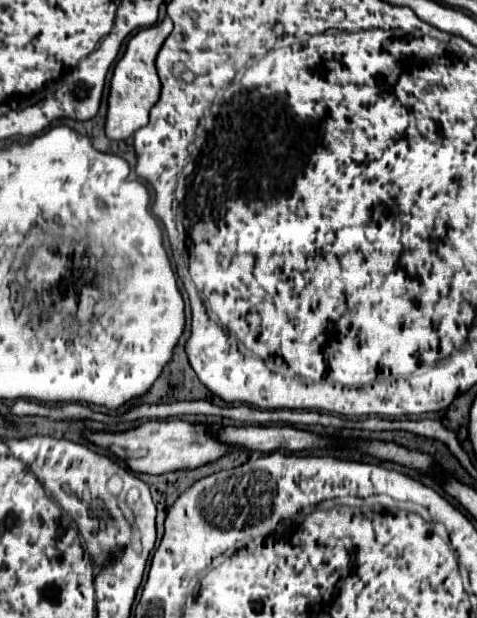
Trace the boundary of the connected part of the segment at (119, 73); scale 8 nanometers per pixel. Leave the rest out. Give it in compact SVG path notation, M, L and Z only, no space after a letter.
M167 17L159 25L141 29L129 41L125 55L117 61L117 65L113 69L113 79L111 79L109 113L107 113L107 123L105 123L105 133L109 139L123 141L123 139L131 137L139 127L147 125L149 109L157 103L159 93L161 93L161 81L157 75L155 59L157 59L157 53L159 53L161 45L165 43L165 39L169 37L171 31L173 31L173 23Z

